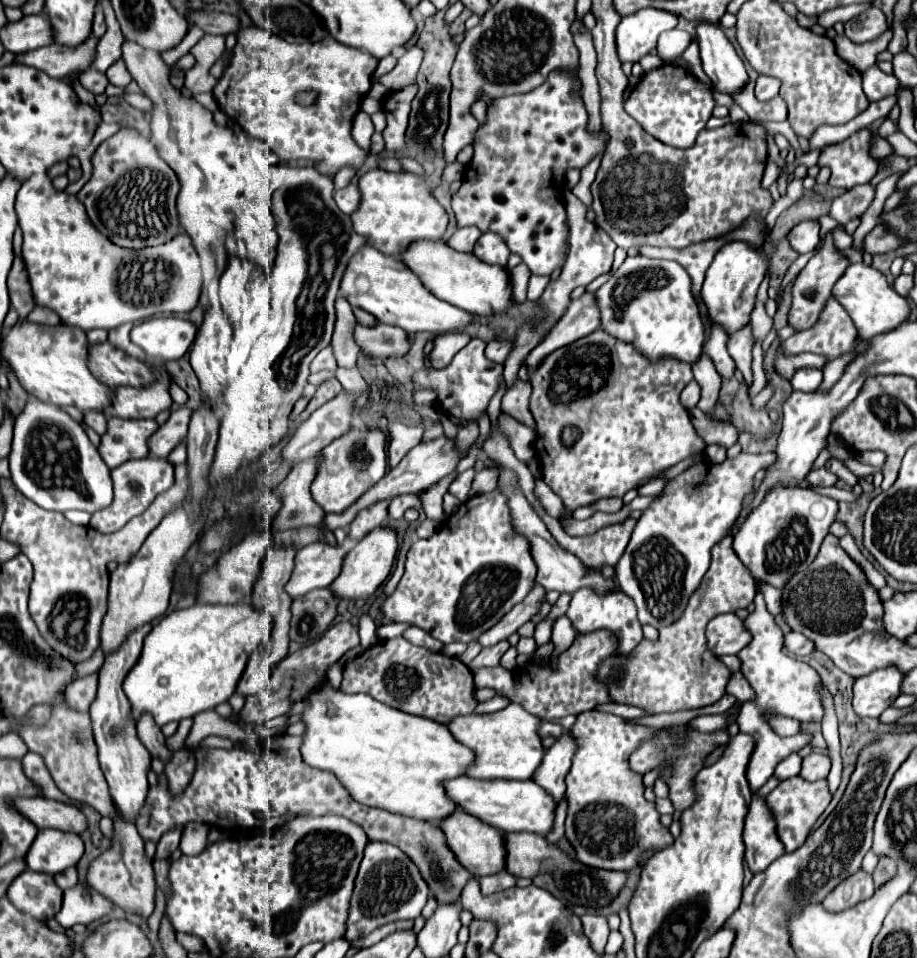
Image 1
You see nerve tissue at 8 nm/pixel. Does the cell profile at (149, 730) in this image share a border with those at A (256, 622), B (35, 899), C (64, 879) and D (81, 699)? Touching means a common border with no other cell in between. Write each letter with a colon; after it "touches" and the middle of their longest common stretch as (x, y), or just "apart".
A: touches (151, 715)
B: apart
C: apart
D: apart

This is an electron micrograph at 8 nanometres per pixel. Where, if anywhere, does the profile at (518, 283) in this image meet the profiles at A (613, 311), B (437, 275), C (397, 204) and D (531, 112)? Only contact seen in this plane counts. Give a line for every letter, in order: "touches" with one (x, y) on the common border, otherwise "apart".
A: apart
B: touches (511, 288)
C: apart
D: touches (527, 267)

